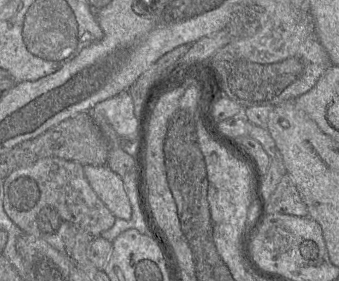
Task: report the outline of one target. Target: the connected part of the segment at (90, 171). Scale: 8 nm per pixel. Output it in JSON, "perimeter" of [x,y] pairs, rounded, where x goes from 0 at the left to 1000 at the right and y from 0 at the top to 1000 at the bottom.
{"perimeter":[[[248,587],[248,623],[289,705],[339,776],[381,783],[389,740],[363,641],[310,587]]]}

